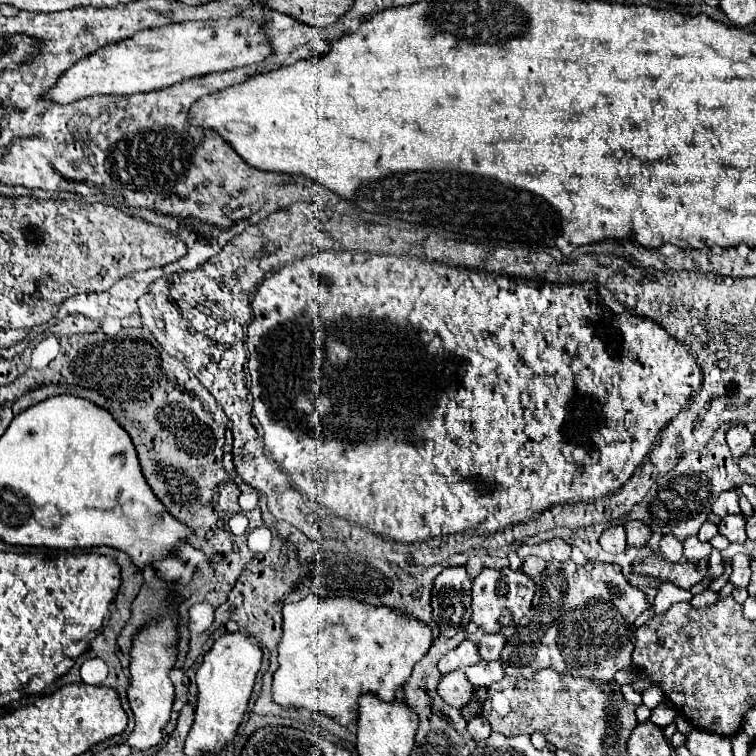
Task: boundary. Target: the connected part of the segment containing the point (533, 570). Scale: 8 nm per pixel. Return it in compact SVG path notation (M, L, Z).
M529 556L523 560L523 570L527 572L529 578L537 578L543 570L545 570L547 562L543 558L537 558L537 556Z

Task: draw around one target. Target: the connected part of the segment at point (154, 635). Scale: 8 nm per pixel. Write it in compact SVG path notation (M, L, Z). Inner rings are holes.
M175 606L169 608L169 614L159 624L149 626L143 634L139 634L133 642L131 650L131 684L127 690L127 700L135 716L135 730L127 738L127 746L131 750L149 750L159 744L163 738L163 728L169 722L171 706L173 706L173 684L169 680L169 672L175 662L175 638L177 638L177 612Z

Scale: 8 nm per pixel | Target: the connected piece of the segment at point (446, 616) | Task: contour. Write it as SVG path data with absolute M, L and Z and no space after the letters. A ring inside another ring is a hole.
M465 566L443 570L431 590L433 620L445 636L463 632L471 620L471 578Z

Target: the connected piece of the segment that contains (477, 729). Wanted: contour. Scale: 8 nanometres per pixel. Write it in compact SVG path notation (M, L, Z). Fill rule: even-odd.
M475 716L473 720L469 720L467 730L469 730L469 734L473 736L475 742L485 740L491 734L491 726L487 724L487 720L483 720L483 716Z

